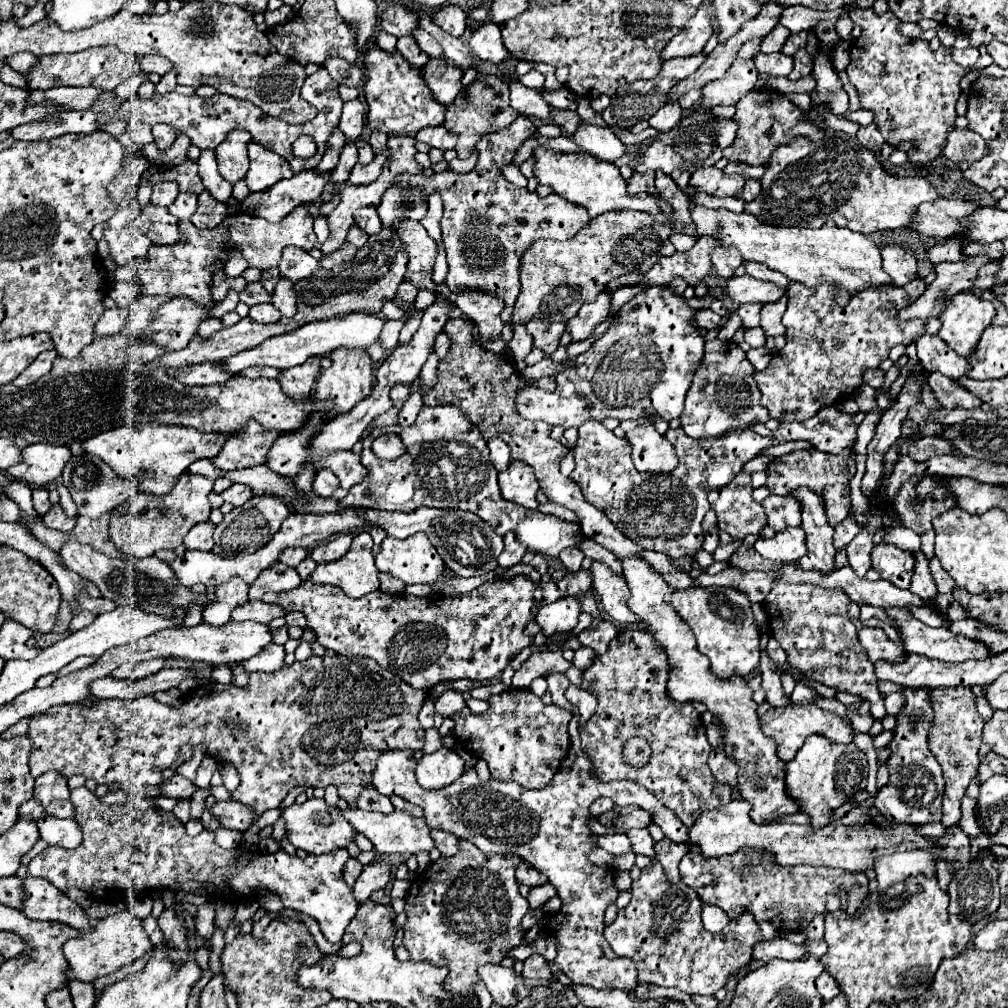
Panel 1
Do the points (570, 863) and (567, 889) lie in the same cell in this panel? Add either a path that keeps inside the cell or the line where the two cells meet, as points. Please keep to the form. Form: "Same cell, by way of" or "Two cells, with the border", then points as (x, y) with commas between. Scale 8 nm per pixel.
Same cell, by way of (570, 876)

